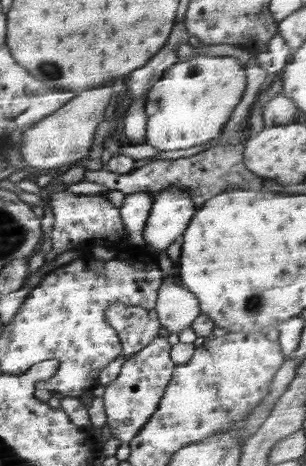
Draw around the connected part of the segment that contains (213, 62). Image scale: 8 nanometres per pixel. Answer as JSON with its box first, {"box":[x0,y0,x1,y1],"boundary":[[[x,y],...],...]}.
{"box":[147,55,248,151],"boundary":[[[200,55],[189,61],[179,61],[149,92],[147,143],[167,151],[194,148],[219,139],[234,112],[241,109],[248,85],[246,65],[238,58]]]}

